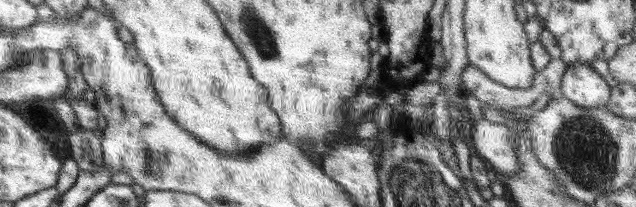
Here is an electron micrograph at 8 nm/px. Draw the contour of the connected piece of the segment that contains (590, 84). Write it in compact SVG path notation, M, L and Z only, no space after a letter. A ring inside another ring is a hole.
M574 64L561 79L561 91L566 99L586 108L605 106L611 87L590 64Z

